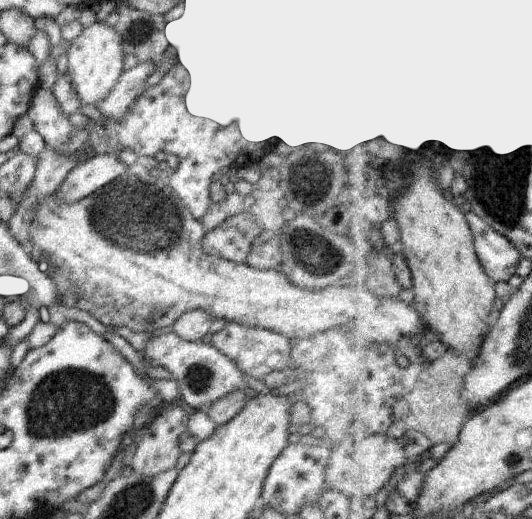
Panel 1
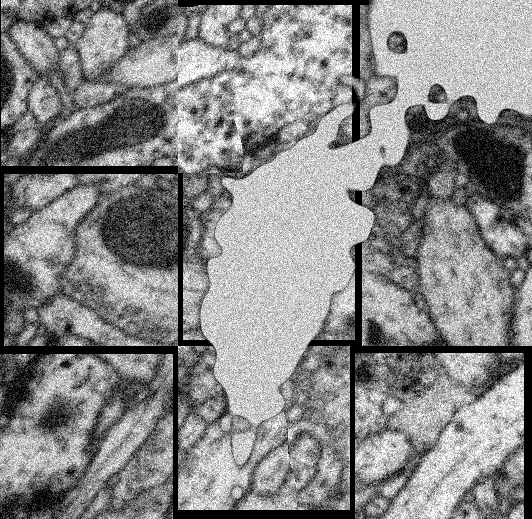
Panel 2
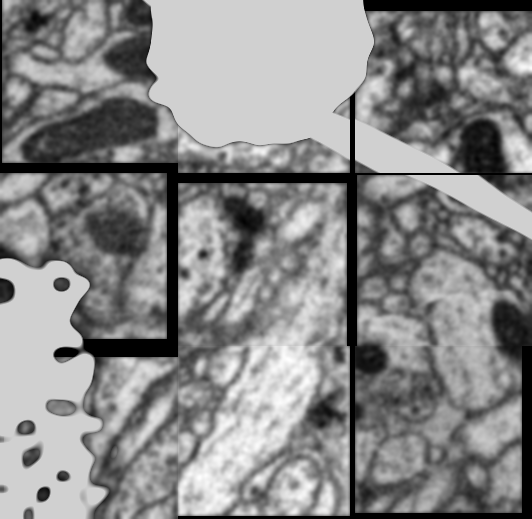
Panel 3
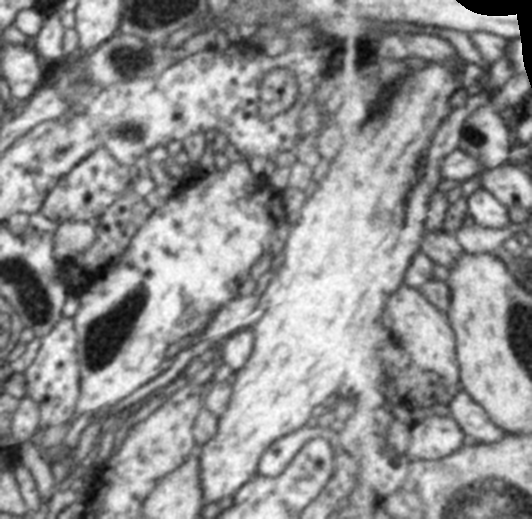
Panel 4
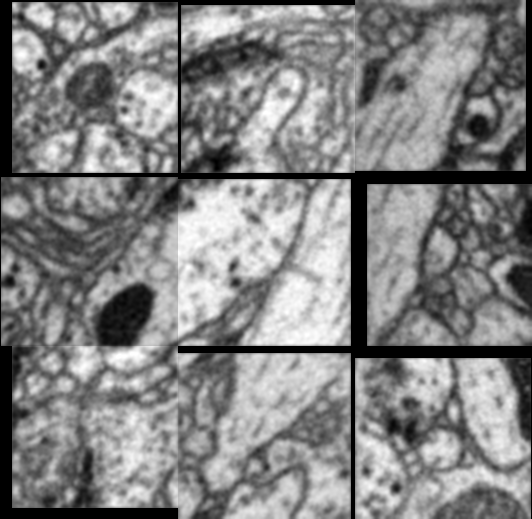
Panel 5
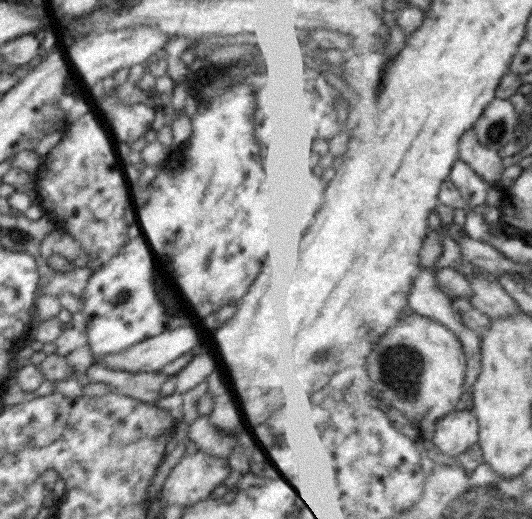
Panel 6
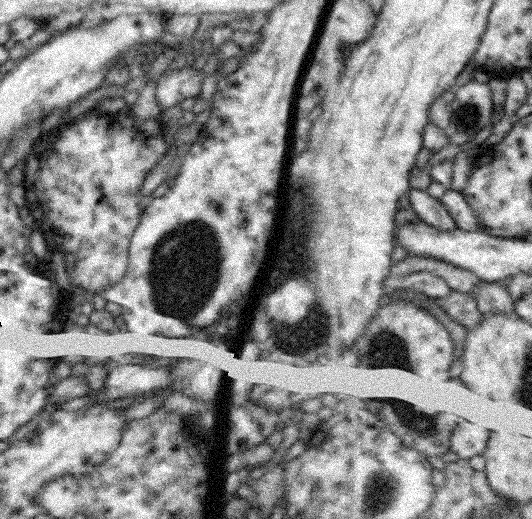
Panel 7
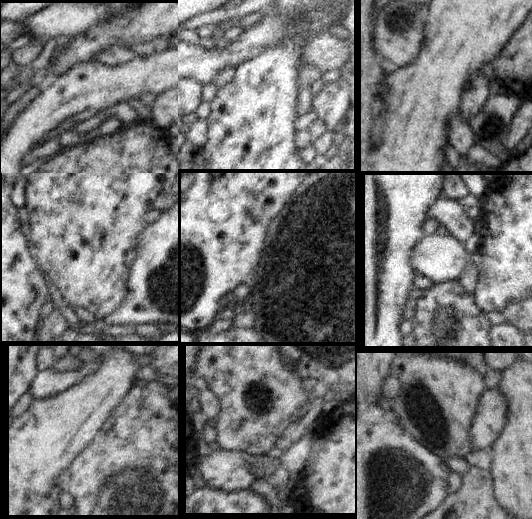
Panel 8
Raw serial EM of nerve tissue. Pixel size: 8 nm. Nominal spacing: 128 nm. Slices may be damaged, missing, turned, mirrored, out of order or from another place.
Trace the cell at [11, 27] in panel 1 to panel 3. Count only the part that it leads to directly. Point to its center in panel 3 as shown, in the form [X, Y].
[125, 57]

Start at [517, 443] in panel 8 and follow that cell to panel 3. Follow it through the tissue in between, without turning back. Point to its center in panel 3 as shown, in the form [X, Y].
[483, 346]

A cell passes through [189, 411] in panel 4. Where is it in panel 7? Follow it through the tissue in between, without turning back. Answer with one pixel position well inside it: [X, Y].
[150, 500]

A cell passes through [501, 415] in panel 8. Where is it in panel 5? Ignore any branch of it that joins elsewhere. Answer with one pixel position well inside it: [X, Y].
[440, 449]

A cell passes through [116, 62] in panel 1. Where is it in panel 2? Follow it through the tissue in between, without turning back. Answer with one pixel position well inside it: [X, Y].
[105, 41]

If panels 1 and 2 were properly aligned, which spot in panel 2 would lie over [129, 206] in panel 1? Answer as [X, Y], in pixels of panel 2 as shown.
[134, 216]

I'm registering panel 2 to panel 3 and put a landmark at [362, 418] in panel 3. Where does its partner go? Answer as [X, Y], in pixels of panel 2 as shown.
[366, 406]

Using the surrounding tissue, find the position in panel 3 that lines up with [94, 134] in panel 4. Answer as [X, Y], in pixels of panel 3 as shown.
[88, 131]

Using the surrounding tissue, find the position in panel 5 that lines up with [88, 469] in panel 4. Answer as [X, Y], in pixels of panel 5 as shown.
[90, 463]

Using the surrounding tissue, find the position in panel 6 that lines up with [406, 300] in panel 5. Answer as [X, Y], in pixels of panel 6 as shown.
[396, 293]

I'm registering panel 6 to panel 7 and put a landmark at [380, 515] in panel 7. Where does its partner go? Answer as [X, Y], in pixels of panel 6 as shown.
[386, 510]

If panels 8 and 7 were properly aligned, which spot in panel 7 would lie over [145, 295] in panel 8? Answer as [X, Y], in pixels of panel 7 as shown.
[150, 291]

